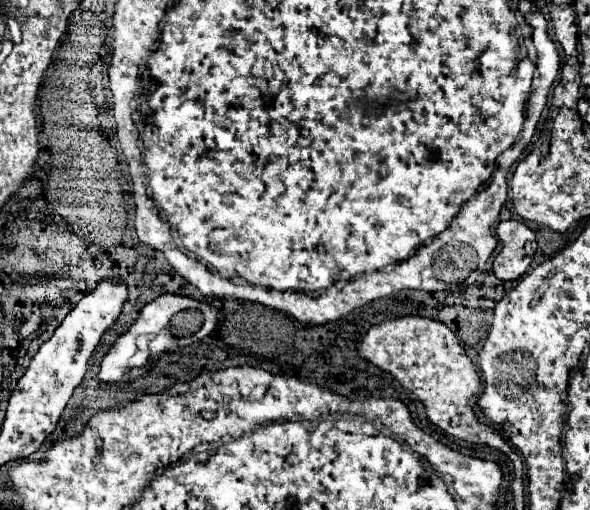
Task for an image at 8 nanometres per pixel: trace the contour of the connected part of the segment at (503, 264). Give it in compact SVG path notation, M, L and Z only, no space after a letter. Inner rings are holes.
M501 221L497 227L501 253L495 257L493 273L501 281L517 281L537 251L535 233L519 221Z

